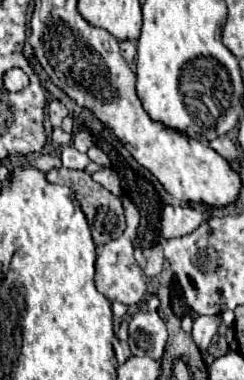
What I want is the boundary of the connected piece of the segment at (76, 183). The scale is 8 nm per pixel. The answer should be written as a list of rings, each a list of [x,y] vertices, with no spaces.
[[[51,169],[45,173],[45,179],[49,183],[61,183],[61,185],[67,185],[69,189],[73,189],[79,205],[81,205],[81,211],[85,213],[87,217],[87,223],[91,227],[91,235],[93,235],[93,241],[95,245],[105,245],[117,237],[123,235],[123,229],[125,229],[125,217],[123,217],[123,207],[121,207],[121,201],[111,193],[107,191],[105,187],[101,187],[99,183],[95,183],[91,179],[91,175],[87,175],[85,171],[71,171],[71,169]]]

